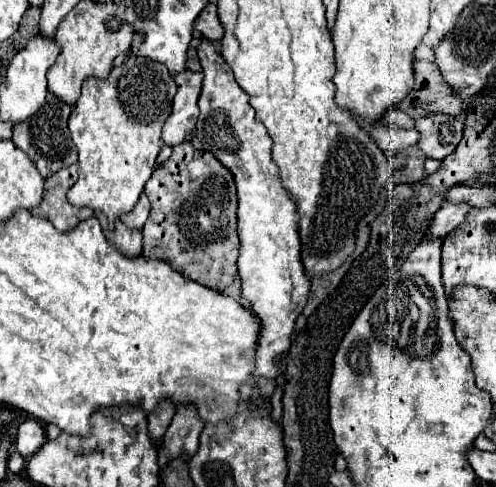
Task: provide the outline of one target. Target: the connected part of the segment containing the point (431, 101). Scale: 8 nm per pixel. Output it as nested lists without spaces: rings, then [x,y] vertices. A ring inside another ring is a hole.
[[[414,60],[415,85],[413,93],[396,105],[395,108],[411,115],[413,119],[423,117],[427,111],[431,113],[433,107],[439,113],[447,113],[453,117],[459,117],[465,113],[463,99],[455,97],[455,91],[447,81],[443,81],[443,75],[435,65],[425,60]]]

